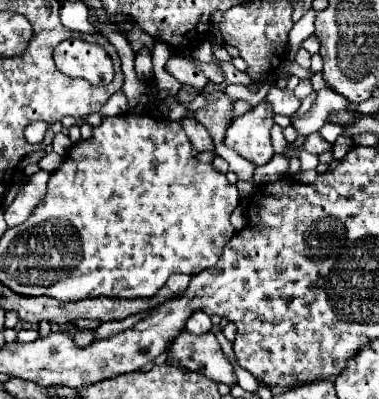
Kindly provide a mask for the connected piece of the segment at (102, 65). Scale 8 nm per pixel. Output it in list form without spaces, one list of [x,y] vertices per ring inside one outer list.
[[[64,40],[54,50],[58,70],[72,78],[84,78],[94,86],[106,86],[114,78],[113,63],[108,52],[98,44],[84,40]]]

